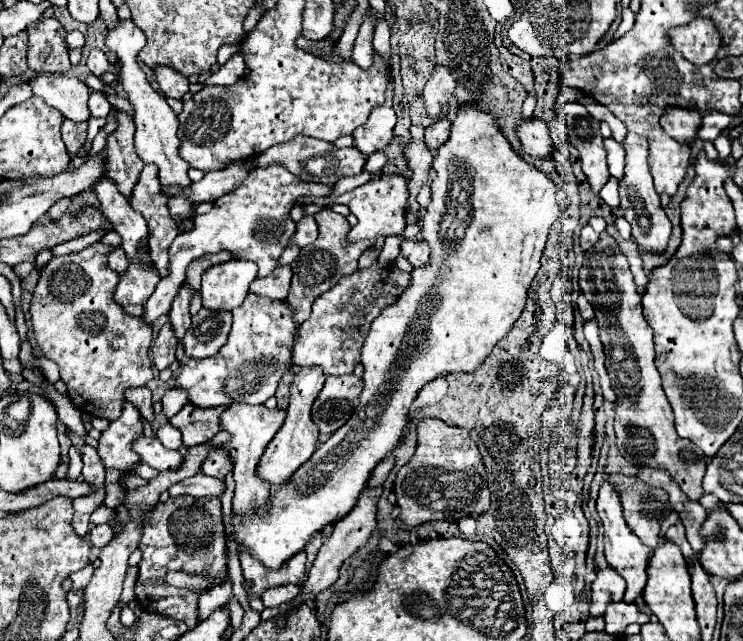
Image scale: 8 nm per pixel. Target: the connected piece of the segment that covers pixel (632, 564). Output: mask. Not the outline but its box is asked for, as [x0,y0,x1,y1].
[596,481,652,603]

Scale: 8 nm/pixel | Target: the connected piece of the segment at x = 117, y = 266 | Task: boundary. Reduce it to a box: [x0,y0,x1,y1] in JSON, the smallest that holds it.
[108,249,128,275]

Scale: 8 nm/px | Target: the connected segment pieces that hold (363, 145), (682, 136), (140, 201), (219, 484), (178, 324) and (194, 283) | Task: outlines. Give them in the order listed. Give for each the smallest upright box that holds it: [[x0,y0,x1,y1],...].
[[352,105,396,155],[660,109,702,145],[130,163,178,277],[168,473,226,497],[170,285,194,343],[186,253,232,289]]

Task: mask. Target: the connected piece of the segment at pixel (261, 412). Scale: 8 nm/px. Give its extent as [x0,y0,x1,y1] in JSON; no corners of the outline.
[220,403,286,517]

